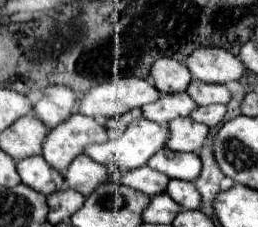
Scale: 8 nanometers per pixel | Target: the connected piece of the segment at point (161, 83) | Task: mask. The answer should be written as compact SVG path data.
M162 57L150 67L150 77L154 81L154 87L160 93L178 93L186 91L192 75L184 63L178 63L174 59Z

